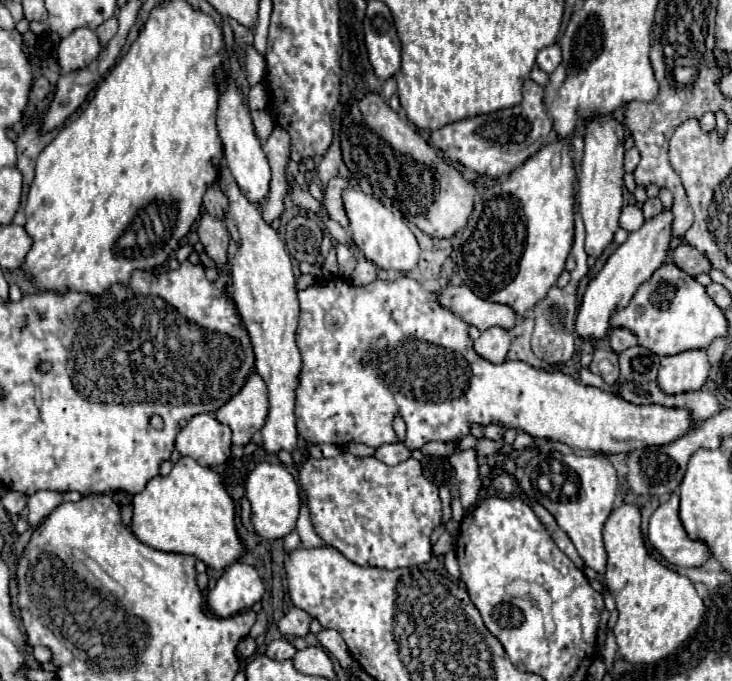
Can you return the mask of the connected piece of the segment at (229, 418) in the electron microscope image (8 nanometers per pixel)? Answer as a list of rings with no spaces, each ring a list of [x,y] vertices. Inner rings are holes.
[[[252,371],[242,389],[214,415],[220,423],[228,423],[234,445],[246,445],[252,435],[260,431],[268,415],[268,397],[262,377]]]

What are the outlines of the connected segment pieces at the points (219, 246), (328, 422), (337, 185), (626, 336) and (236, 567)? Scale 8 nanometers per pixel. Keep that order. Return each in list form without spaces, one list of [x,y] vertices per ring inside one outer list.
[[[204,213],[198,225],[198,237],[200,243],[204,245],[206,255],[216,263],[218,271],[222,271],[228,263],[228,241],[230,241],[230,233],[226,225]]]
[[[400,277],[396,281],[382,281],[376,279],[370,285],[364,287],[356,287],[346,279],[334,279],[334,281],[320,281],[304,291],[298,291],[298,300],[300,306],[300,314],[298,327],[296,331],[296,343],[302,353],[302,371],[299,375],[299,386],[296,389],[295,416],[296,427],[298,427],[298,435],[304,441],[312,441],[312,443],[332,443],[338,447],[344,447],[350,441],[356,443],[366,443],[374,449],[378,449],[384,443],[398,443],[398,437],[392,429],[392,417],[398,411],[404,421],[406,421],[406,439],[404,445],[414,451],[414,449],[422,449],[422,445],[430,443],[430,441],[460,441],[462,437],[468,435],[470,425],[478,423],[482,427],[490,425],[490,423],[500,423],[504,427],[514,427],[514,429],[522,429],[532,437],[542,437],[542,439],[554,439],[554,441],[562,441],[566,445],[570,445],[572,449],[588,449],[594,453],[632,453],[632,449],[642,449],[642,447],[660,447],[660,445],[668,445],[676,439],[680,439],[684,433],[688,433],[688,429],[696,427],[696,421],[692,421],[692,417],[688,417],[688,413],[684,413],[684,409],[664,409],[662,405],[632,405],[628,401],[624,401],[622,397],[614,395],[612,391],[602,391],[598,387],[588,387],[578,383],[576,379],[572,379],[566,373],[550,373],[544,369],[534,369],[528,363],[522,361],[504,361],[502,365],[494,365],[486,359],[482,359],[480,355],[476,355],[474,347],[472,347],[472,339],[468,337],[468,323],[452,313],[452,309],[444,309],[444,305],[440,305],[438,297],[424,289],[418,281],[410,279],[410,277]]]
[[[334,177],[330,179],[326,191],[324,191],[324,209],[330,219],[338,221],[344,229],[348,229],[348,215],[344,211],[344,201],[342,201],[342,191],[348,189],[348,179],[344,177]]]
[[[612,329],[608,333],[608,343],[610,343],[610,349],[616,351],[616,353],[622,353],[624,349],[636,345],[636,337],[628,331],[628,329]]]
[[[232,563],[216,587],[208,593],[208,605],[220,617],[230,617],[234,613],[250,609],[264,595],[264,583],[258,571],[246,563]]]

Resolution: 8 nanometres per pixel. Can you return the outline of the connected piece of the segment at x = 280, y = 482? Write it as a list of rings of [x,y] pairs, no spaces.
[[[260,463],[248,475],[246,497],[252,505],[252,525],[264,539],[282,539],[296,529],[300,511],[300,489],[294,475],[282,463]]]

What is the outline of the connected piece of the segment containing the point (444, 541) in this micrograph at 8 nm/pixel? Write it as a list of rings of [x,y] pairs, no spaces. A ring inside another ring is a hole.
[[[444,531],[444,533],[440,535],[440,539],[438,539],[438,543],[432,547],[432,551],[434,551],[434,555],[444,555],[444,553],[448,553],[452,547],[454,547],[454,537],[452,537],[448,531]]]

